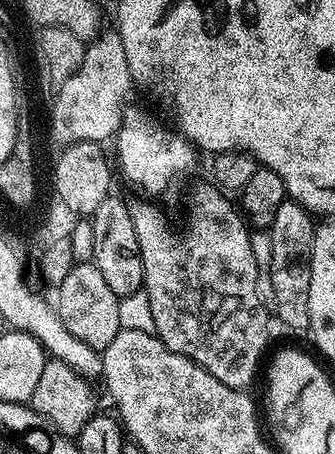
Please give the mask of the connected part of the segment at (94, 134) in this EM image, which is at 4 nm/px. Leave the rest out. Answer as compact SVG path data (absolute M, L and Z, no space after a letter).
M111 36L94 40L86 46L81 65L61 87L54 106L54 114L47 122L47 129L57 147L74 143L98 142L118 134L123 123L126 101L132 91L131 74L125 58L125 49L118 38Z

